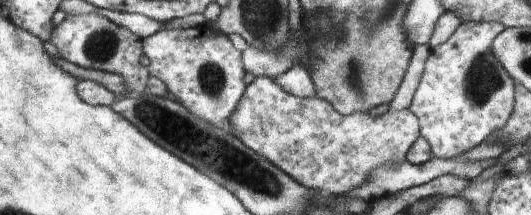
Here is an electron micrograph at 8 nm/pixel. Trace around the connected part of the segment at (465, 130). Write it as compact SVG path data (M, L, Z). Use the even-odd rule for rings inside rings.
M485 21L461 22L443 44L430 50L409 109L421 122L421 136L430 144L433 157L459 157L507 122L514 107L515 82L491 50L492 41L506 27Z

